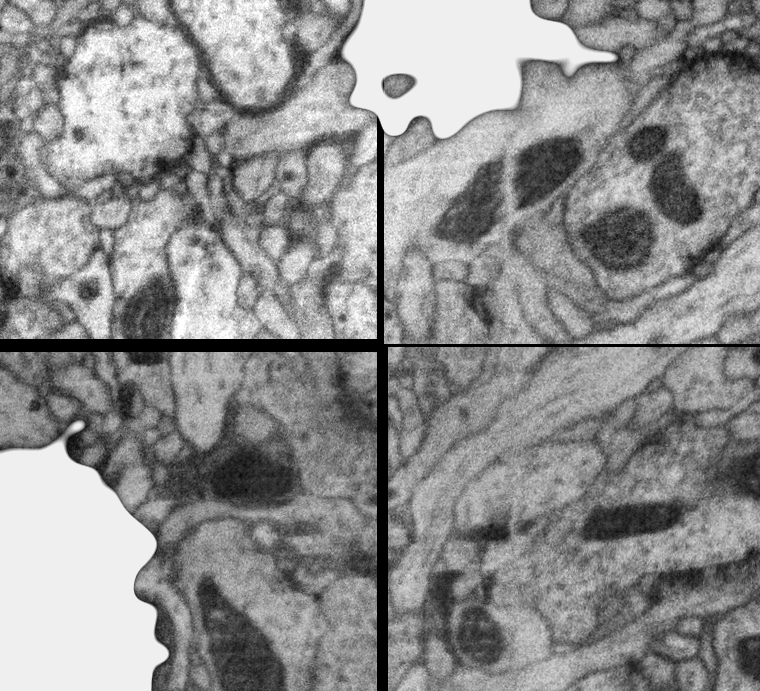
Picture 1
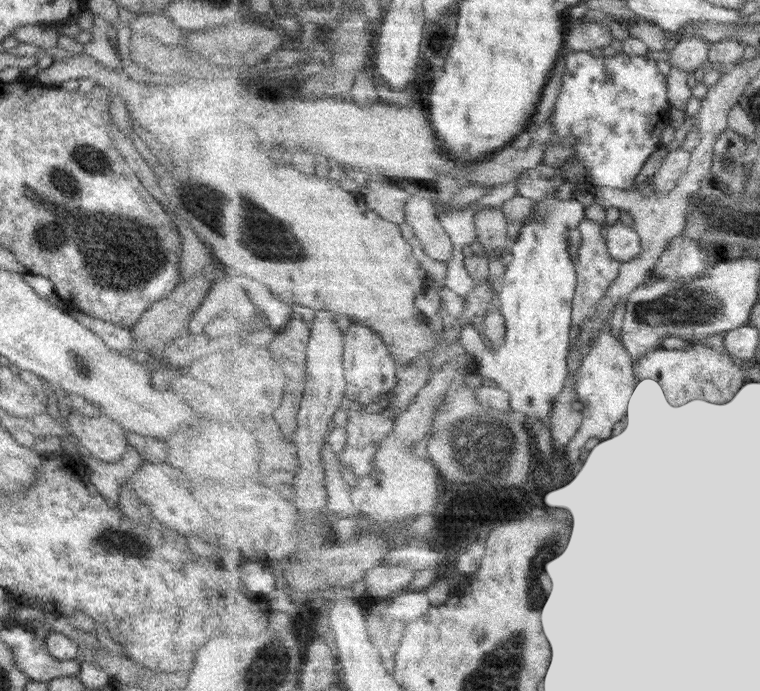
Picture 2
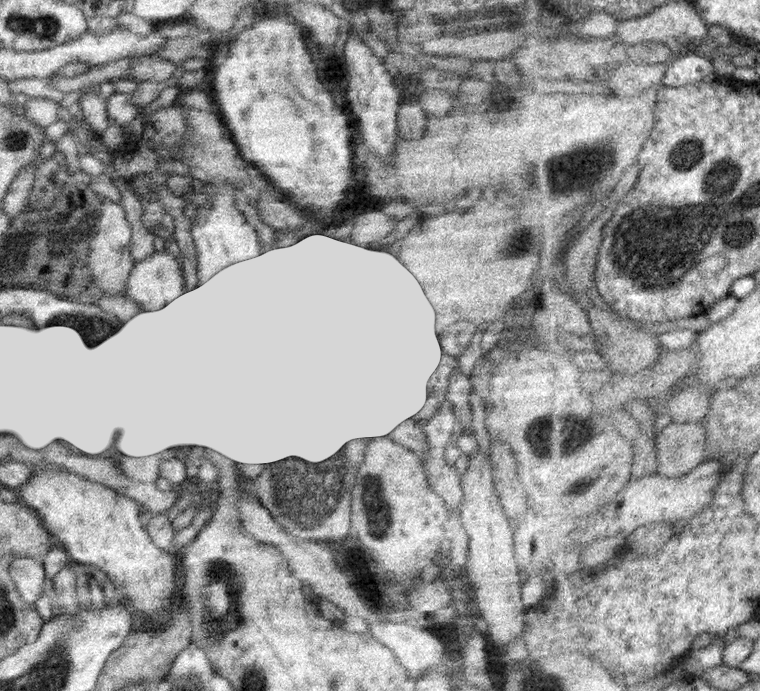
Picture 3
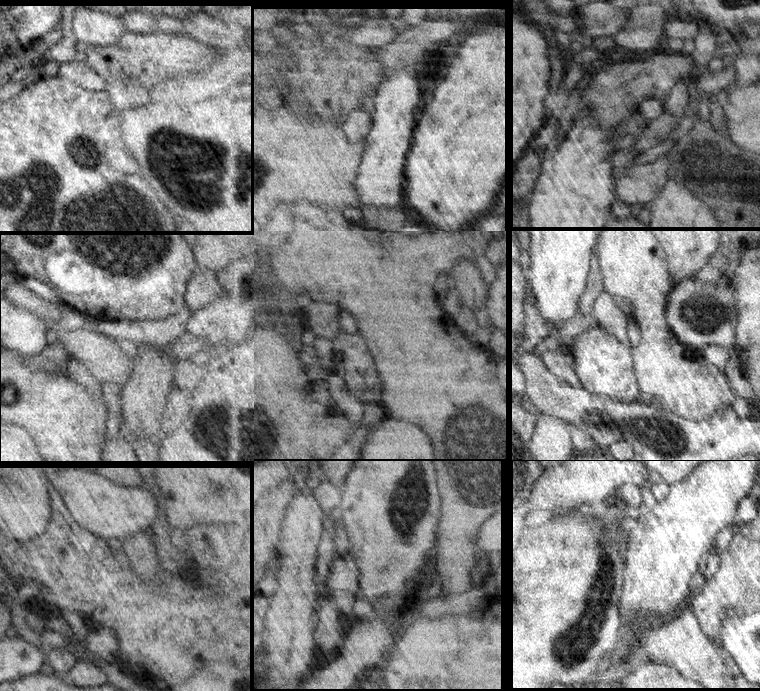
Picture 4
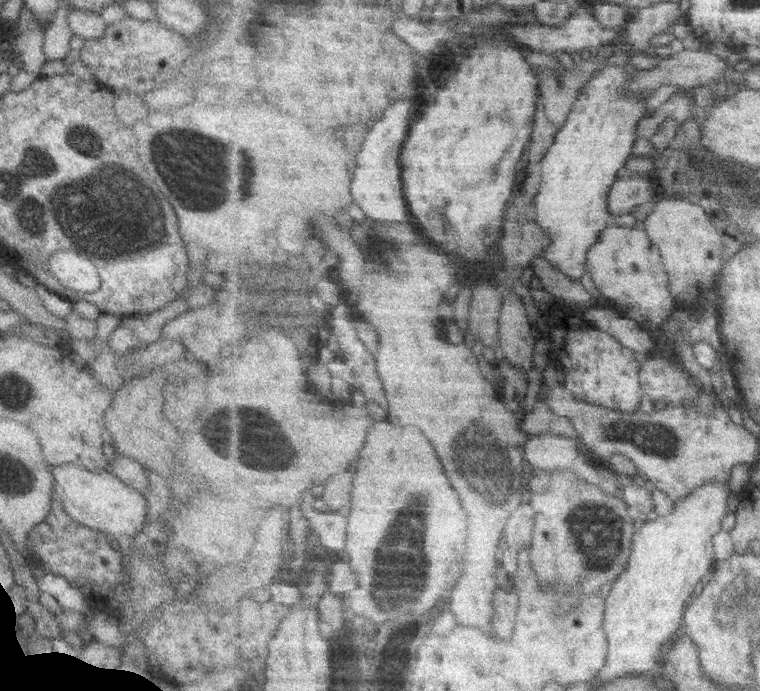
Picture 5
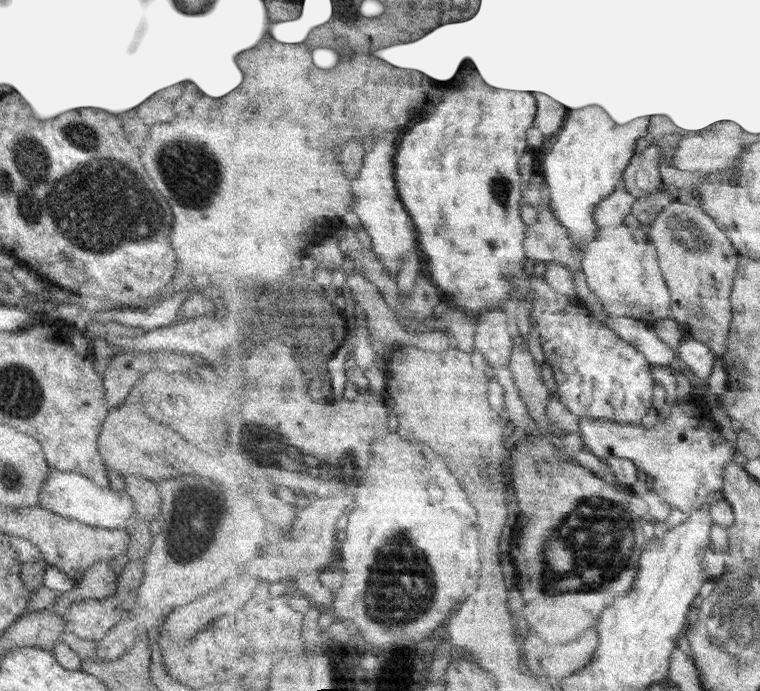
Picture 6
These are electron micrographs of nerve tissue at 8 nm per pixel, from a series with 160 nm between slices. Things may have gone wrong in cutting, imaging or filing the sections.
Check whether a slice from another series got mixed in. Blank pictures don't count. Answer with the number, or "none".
none

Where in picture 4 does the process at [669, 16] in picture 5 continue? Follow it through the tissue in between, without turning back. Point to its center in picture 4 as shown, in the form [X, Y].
[646, 24]

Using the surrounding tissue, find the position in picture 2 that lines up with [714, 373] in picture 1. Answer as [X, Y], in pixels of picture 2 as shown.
[32, 398]

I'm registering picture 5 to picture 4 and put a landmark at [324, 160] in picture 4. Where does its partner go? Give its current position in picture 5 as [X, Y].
[326, 151]

